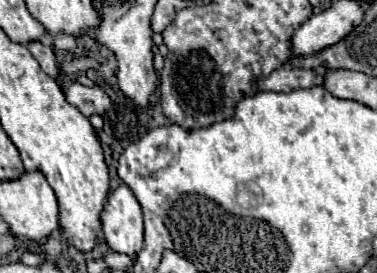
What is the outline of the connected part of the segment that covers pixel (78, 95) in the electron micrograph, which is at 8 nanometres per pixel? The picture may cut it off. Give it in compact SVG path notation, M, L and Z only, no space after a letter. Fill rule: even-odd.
M72 82L66 90L66 100L76 106L86 118L90 118L92 114L104 116L104 112L110 108L110 96L98 88L98 86L82 86L80 82Z

